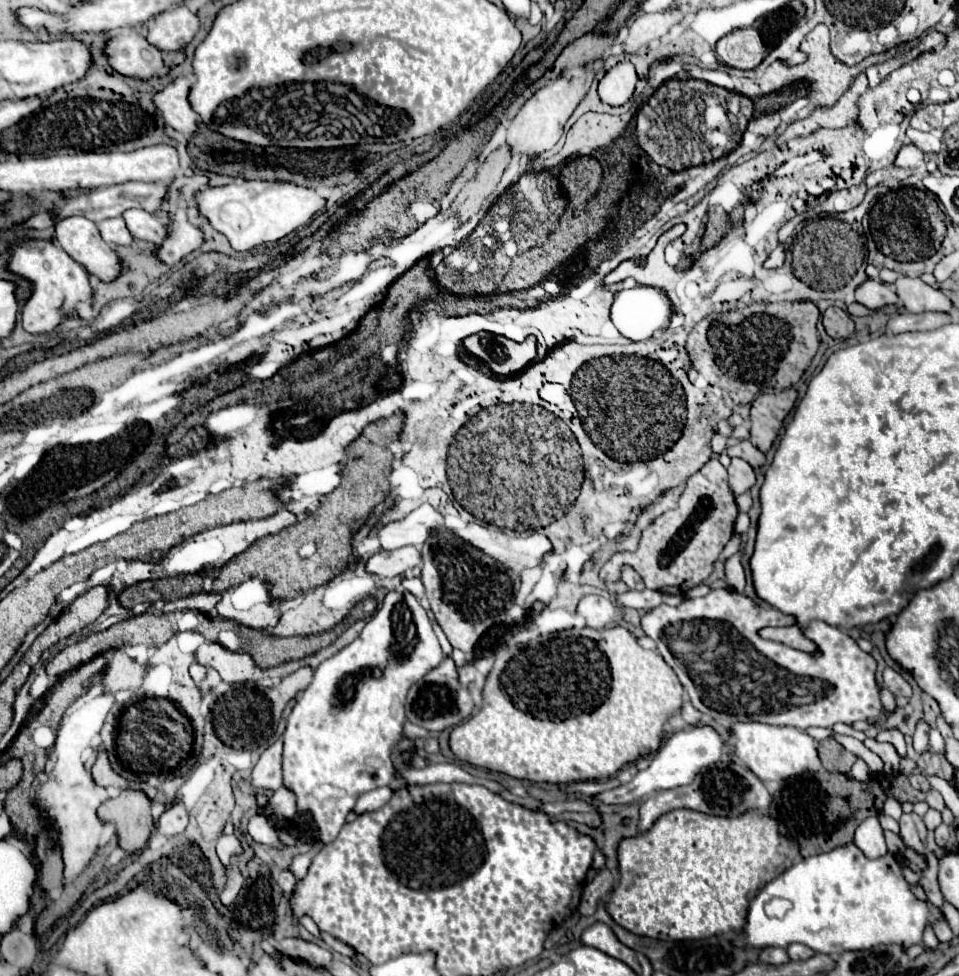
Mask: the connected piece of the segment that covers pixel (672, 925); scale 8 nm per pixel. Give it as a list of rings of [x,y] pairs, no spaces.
[[[675,809],[655,821],[651,831],[619,845],[619,883],[607,903],[609,915],[627,931],[653,939],[687,941],[741,931],[751,899],[777,875],[793,865],[799,845],[787,839],[785,823],[765,813],[745,811],[737,817],[717,817],[691,809]]]

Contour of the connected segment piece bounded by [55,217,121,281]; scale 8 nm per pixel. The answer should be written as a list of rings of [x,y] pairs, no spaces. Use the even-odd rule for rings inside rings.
[[[85,217],[57,221],[55,241],[93,277],[111,281],[121,273],[121,261],[115,249],[101,239],[97,225]]]

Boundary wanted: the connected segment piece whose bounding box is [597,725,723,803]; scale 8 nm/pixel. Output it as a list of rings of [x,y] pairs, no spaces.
[[[709,725],[677,731],[655,751],[653,761],[645,771],[639,771],[627,785],[619,785],[611,791],[599,793],[597,801],[599,803],[633,803],[633,801],[649,797],[661,789],[675,789],[681,785],[689,785],[701,769],[705,769],[721,759],[721,749],[723,749],[723,739]]]

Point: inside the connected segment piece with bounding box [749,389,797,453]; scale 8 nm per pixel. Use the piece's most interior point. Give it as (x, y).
(768, 411)

